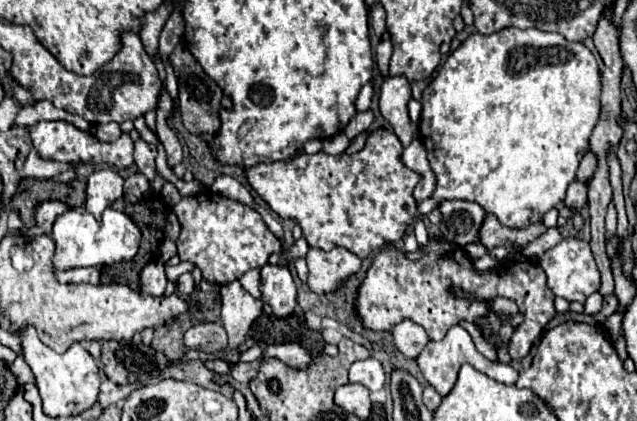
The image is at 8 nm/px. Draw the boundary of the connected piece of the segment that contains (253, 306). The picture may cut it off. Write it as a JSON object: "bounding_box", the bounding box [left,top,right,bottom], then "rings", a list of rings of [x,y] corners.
{"bounding_box":[220,282,262,362],"rings":[[[240,282],[224,284],[222,292],[222,324],[228,332],[228,348],[220,352],[220,358],[226,362],[236,362],[238,354],[234,348],[244,342],[252,322],[262,314],[262,300],[252,298],[248,292],[240,292]]]}

